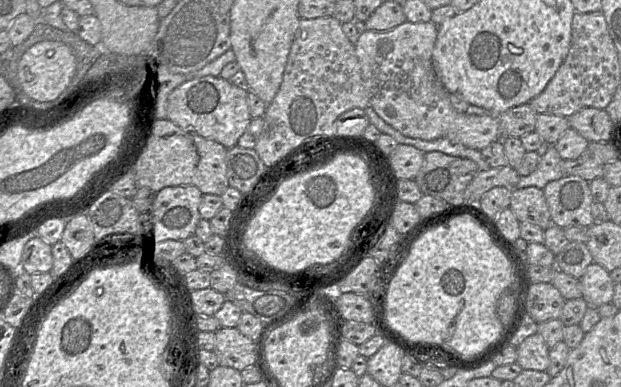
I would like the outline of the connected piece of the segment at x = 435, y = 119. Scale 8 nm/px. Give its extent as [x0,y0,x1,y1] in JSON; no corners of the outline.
[355,21,500,150]

